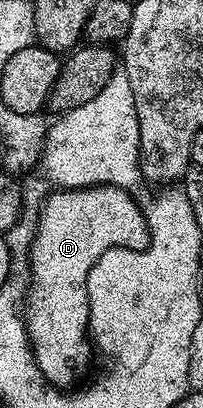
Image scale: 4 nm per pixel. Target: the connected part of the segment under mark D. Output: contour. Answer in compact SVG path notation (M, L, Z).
M83 184L80 190L67 190L71 188L59 188L56 194L51 194L47 198L47 203L43 206L43 211L38 211L35 224L35 236L31 239L31 285L27 291L27 301L25 303L25 321L27 323L27 338L31 341L31 351L37 360L37 368L52 386L67 388L71 381L82 372L87 366L87 361L93 355L93 342L89 337L89 327L91 324L91 309L87 303L87 277L89 272L98 262L98 258L110 249L123 247L126 250L146 250L147 248L147 216L142 205L138 206L125 191L119 186L91 186L95 184Z

